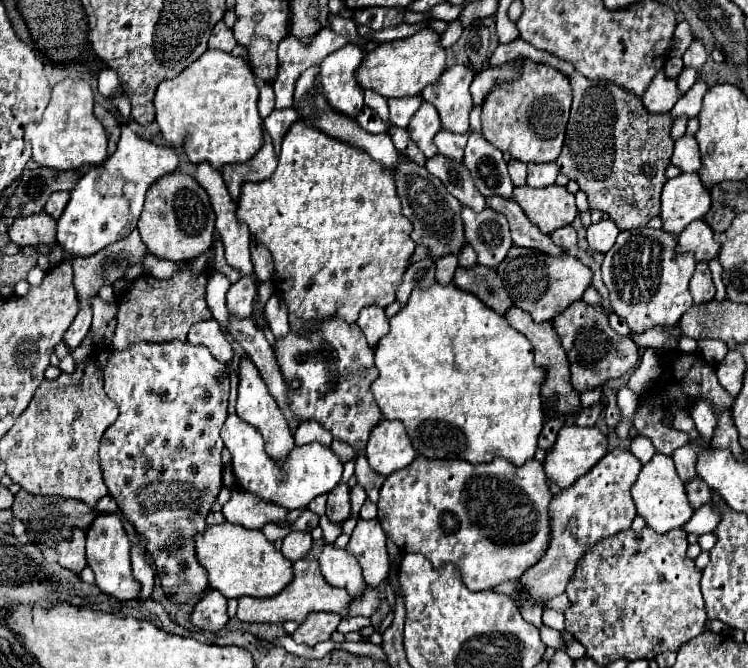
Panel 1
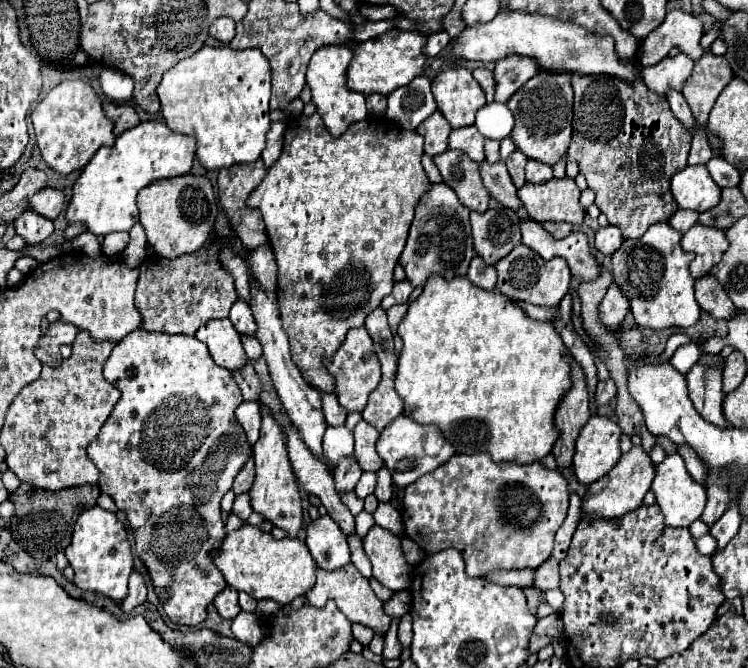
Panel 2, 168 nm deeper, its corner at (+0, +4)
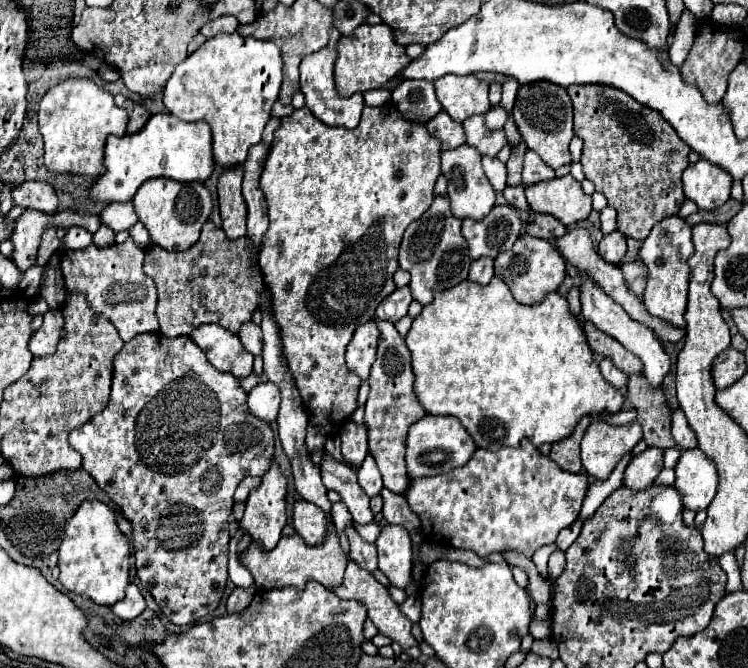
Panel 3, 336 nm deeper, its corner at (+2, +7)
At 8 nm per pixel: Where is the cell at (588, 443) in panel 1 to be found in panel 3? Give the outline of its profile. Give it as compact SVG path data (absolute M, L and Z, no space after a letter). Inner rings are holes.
M591 420L581 440L583 470L597 480L609 478L621 456L633 450L641 436L641 426L637 422L611 426L601 420Z

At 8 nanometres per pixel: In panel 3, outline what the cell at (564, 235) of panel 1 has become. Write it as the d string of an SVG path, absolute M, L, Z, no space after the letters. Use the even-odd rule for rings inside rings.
M533 212L529 216L529 222L527 222L527 234L529 236L537 236L537 238L545 238L545 240L555 240L555 238L563 236L565 232L567 232L565 224L561 224L557 218L553 218L549 214Z

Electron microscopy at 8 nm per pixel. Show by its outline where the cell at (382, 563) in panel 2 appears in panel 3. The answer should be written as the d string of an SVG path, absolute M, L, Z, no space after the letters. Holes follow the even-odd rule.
M383 526L379 538L375 540L379 552L379 570L387 576L387 580L405 588L411 578L411 538L403 526Z

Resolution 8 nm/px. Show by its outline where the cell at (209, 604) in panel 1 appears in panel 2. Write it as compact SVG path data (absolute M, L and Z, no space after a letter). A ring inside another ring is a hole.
M227 587L223 593L215 597L215 607L223 619L235 619L239 615L239 601L237 601L237 591Z

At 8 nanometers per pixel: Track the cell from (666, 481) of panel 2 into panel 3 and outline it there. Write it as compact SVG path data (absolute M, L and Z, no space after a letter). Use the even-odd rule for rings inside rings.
M699 448L685 450L675 466L673 488L685 498L685 510L705 510L717 492L717 470Z

